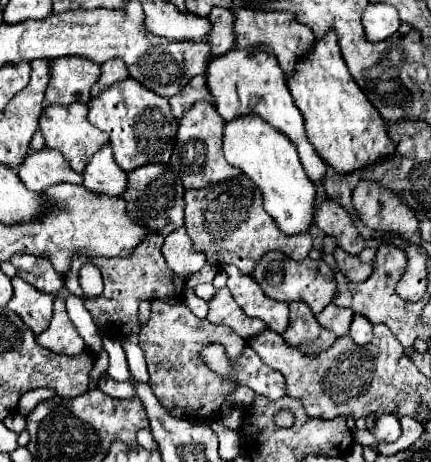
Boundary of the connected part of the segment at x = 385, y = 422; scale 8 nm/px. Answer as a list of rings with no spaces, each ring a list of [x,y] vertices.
[[[379,416],[371,432],[377,442],[395,442],[401,436],[399,418],[397,416]]]

